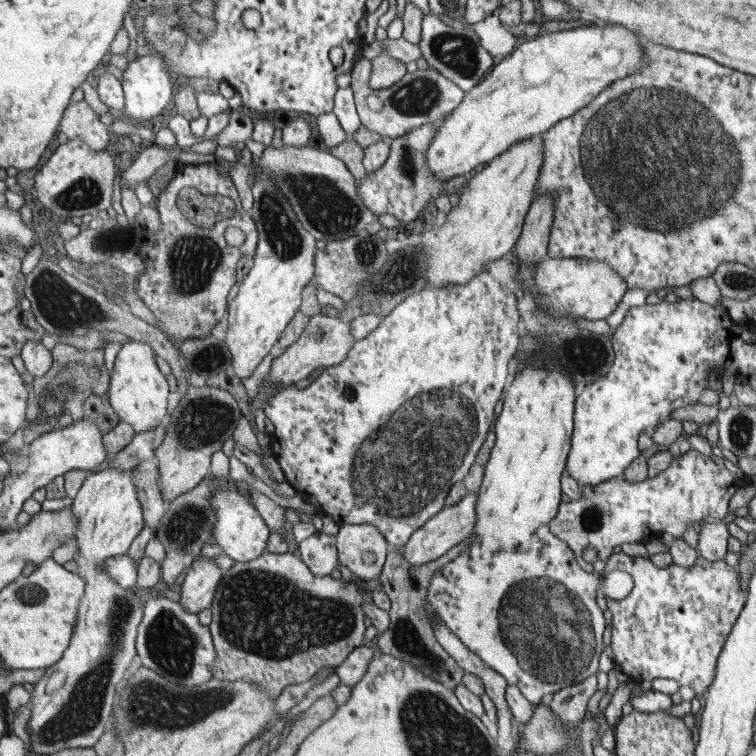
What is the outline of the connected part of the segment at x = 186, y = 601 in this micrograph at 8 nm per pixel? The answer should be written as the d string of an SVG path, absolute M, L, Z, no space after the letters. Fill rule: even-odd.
M214 552L198 558L180 587L180 606L190 614L202 612L213 604L214 593L221 584L223 571L214 561Z

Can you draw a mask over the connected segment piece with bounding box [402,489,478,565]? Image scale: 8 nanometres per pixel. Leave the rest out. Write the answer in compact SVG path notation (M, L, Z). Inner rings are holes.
M478 489L474 492L467 492L466 496L454 504L454 506L446 505L436 517L430 518L416 533L412 535L409 542L402 548L404 550L404 558L410 564L426 564L444 556L450 548L454 548L462 541L466 541L473 532L476 517L478 517Z

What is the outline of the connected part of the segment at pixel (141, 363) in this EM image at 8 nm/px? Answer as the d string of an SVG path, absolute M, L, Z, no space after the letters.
M128 340L116 355L111 372L107 390L109 406L114 409L121 422L132 426L136 434L157 428L168 412L168 382L158 370L154 362L155 356L152 346L138 340Z

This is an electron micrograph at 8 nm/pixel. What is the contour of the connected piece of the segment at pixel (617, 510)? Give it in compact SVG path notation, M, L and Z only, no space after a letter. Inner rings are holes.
M689 449L681 456L676 456L673 464L670 464L669 468L666 468L666 471L660 472L655 478L646 479L643 482L636 483L628 483L623 480L622 477L614 478L613 480L602 482L602 485L596 486L582 486L582 497L579 500L571 501L568 499L564 499L561 503L559 512L557 516L553 518L552 521L549 522L549 530L550 533L558 539L561 539L563 542L566 542L566 545L574 552L574 558L581 560L581 556L583 554L582 549L584 547L588 547L591 545L596 549L598 558L603 561L607 561L610 556L613 556L614 552L618 551L621 544L624 543L644 543L644 541L650 541L653 538L659 538L662 533L668 532L674 537L683 537L686 534L686 528L688 525L692 525L694 527L694 522L705 522L705 521L717 521L721 520L728 514L728 500L730 500L730 496L720 496L722 492L728 492L728 494L734 494L734 490L738 490L742 486L742 480L740 478L736 478L732 472L729 472L726 468L722 468L722 466L712 466L712 460L710 457L705 456L705 454L700 453L694 449Z

